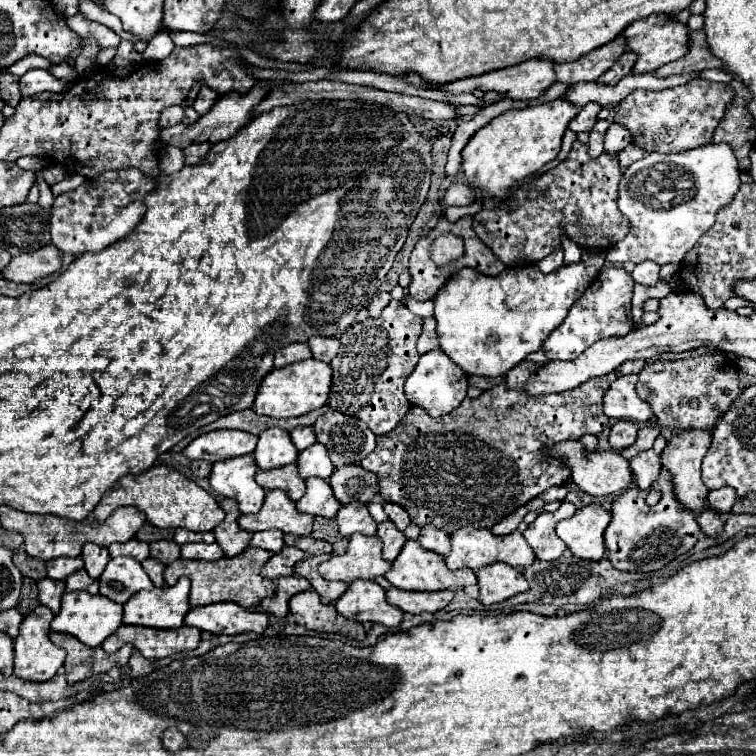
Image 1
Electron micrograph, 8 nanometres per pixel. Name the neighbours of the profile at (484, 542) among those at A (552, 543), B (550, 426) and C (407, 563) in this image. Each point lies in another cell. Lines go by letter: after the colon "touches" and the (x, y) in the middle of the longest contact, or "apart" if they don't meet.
A: touches (529, 545)
B: touches (469, 526)
C: touches (456, 569)

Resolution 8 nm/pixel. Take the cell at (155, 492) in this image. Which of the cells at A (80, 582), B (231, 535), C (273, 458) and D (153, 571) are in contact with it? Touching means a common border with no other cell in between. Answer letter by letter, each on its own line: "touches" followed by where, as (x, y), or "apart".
A: apart
B: touches (224, 514)
C: apart
D: apart

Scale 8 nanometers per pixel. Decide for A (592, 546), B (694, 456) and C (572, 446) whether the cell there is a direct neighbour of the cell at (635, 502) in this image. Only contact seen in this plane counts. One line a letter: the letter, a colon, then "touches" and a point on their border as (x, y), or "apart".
A: touches (604, 531)
B: touches (674, 491)
C: touches (624, 490)

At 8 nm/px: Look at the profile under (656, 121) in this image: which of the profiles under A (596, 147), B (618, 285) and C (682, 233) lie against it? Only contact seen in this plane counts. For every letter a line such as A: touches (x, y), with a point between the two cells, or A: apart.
A: apart
B: apart
C: touches (678, 152)

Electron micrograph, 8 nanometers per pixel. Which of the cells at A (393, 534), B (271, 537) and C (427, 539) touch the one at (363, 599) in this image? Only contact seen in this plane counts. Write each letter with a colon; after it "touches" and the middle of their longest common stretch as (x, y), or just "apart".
A: apart
B: apart
C: apart

